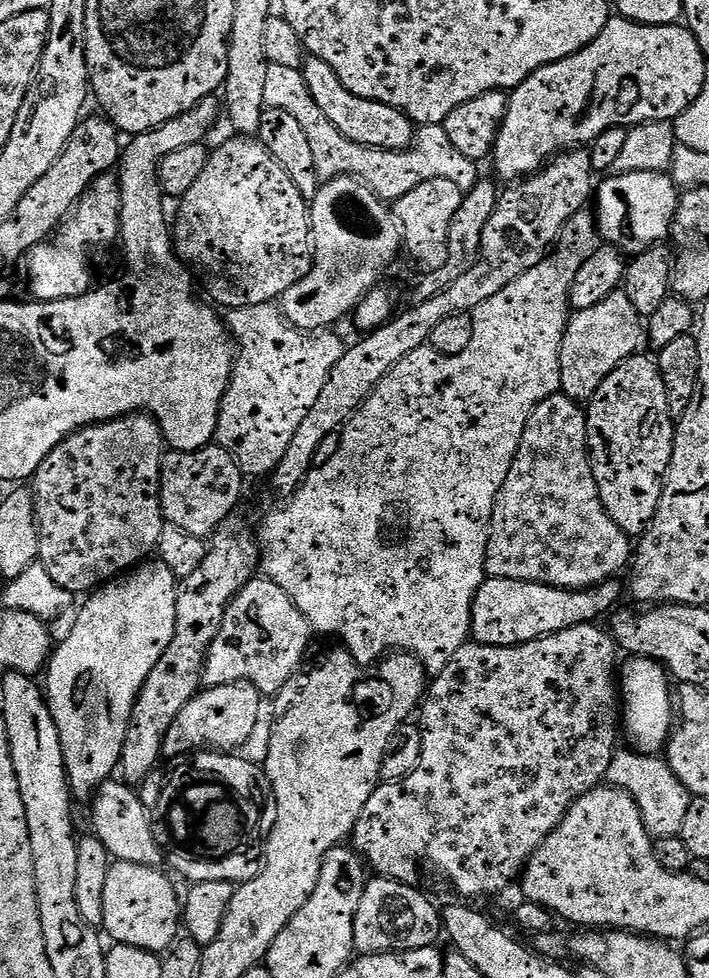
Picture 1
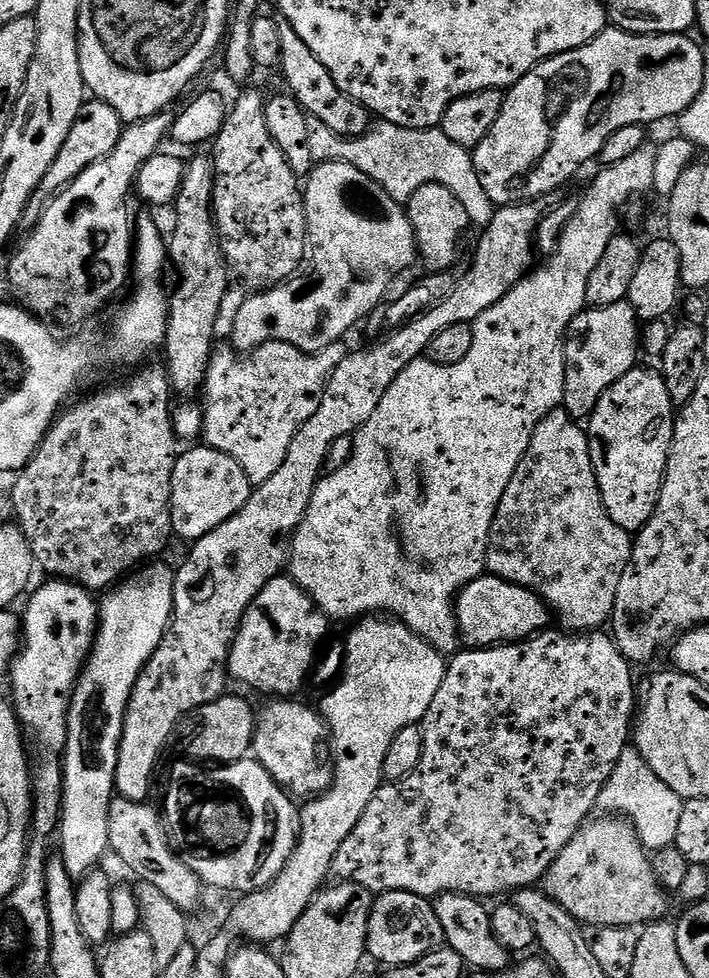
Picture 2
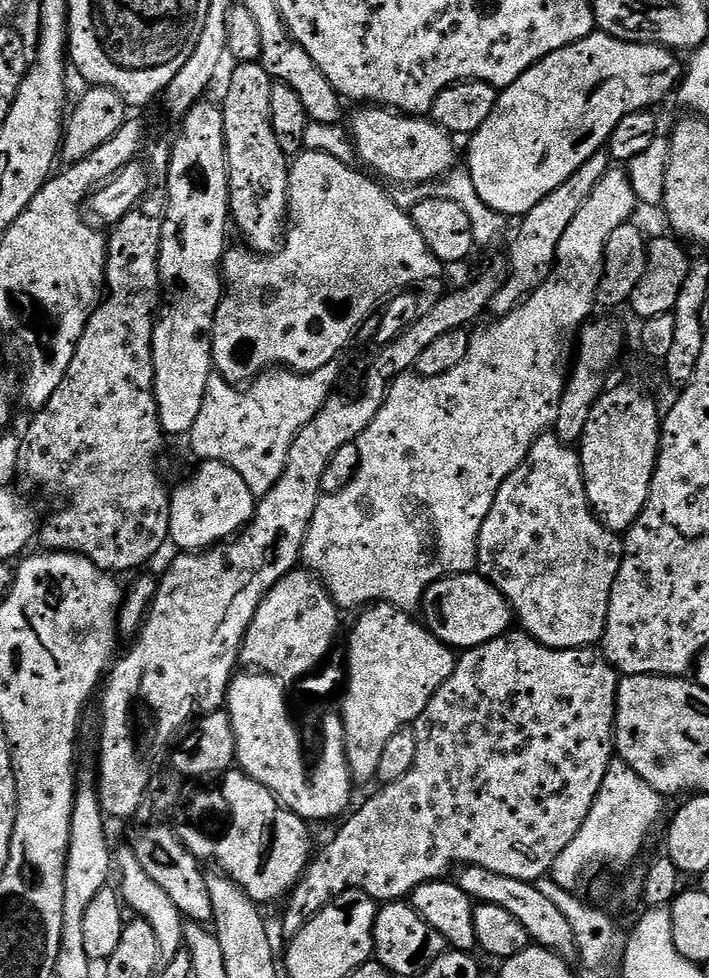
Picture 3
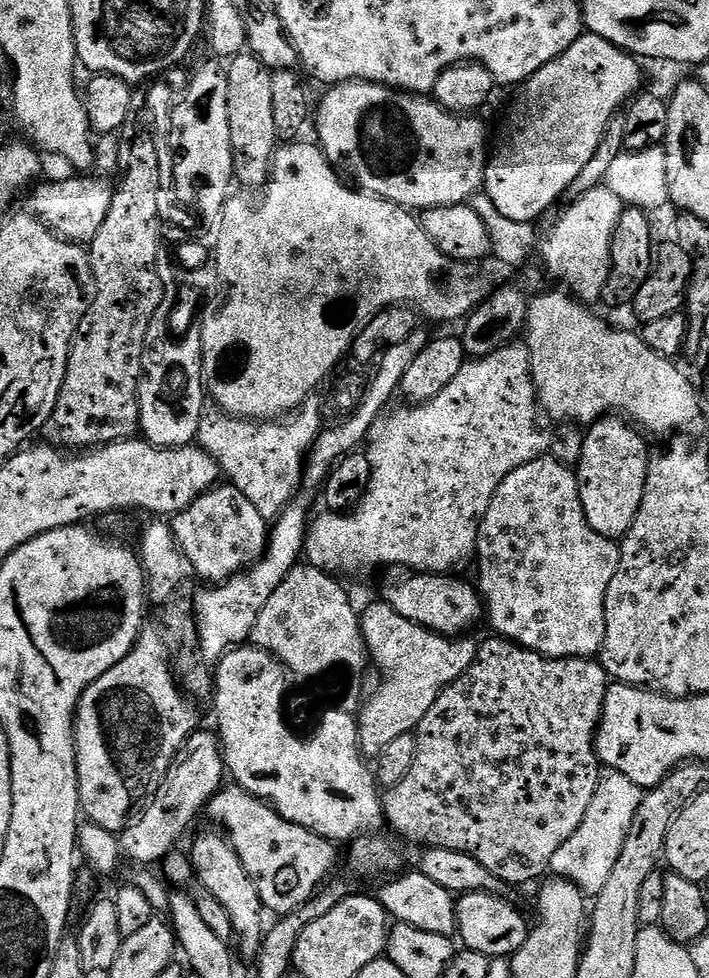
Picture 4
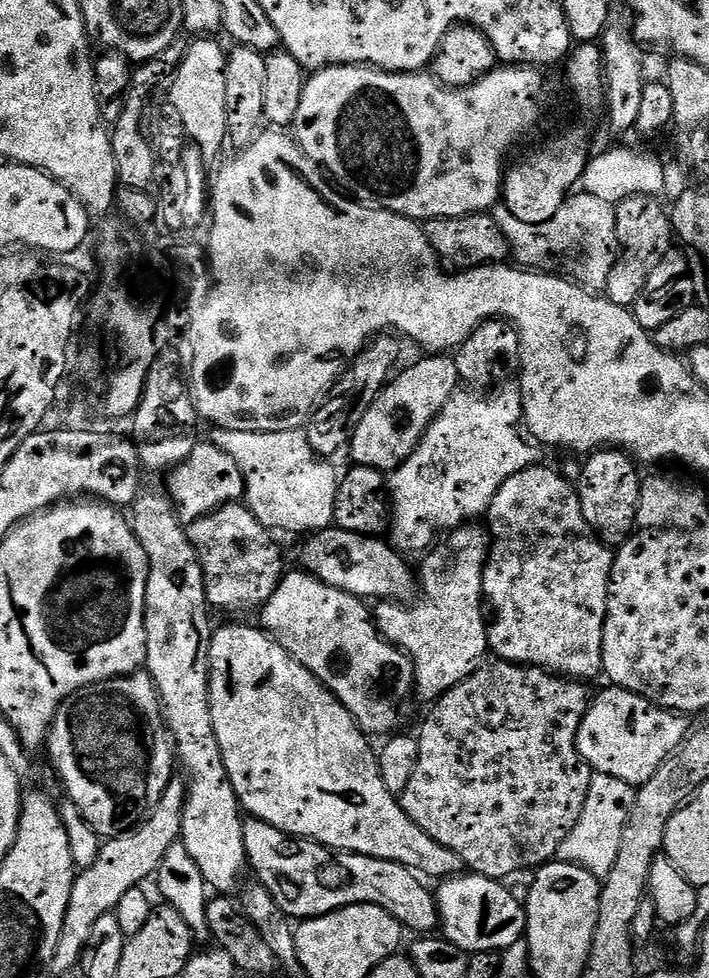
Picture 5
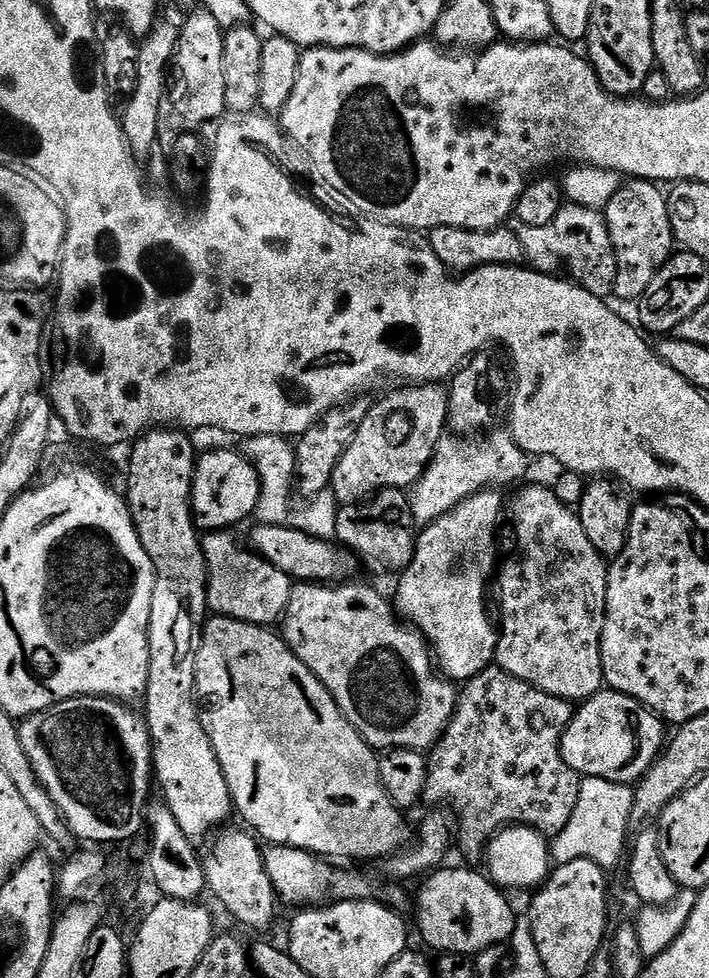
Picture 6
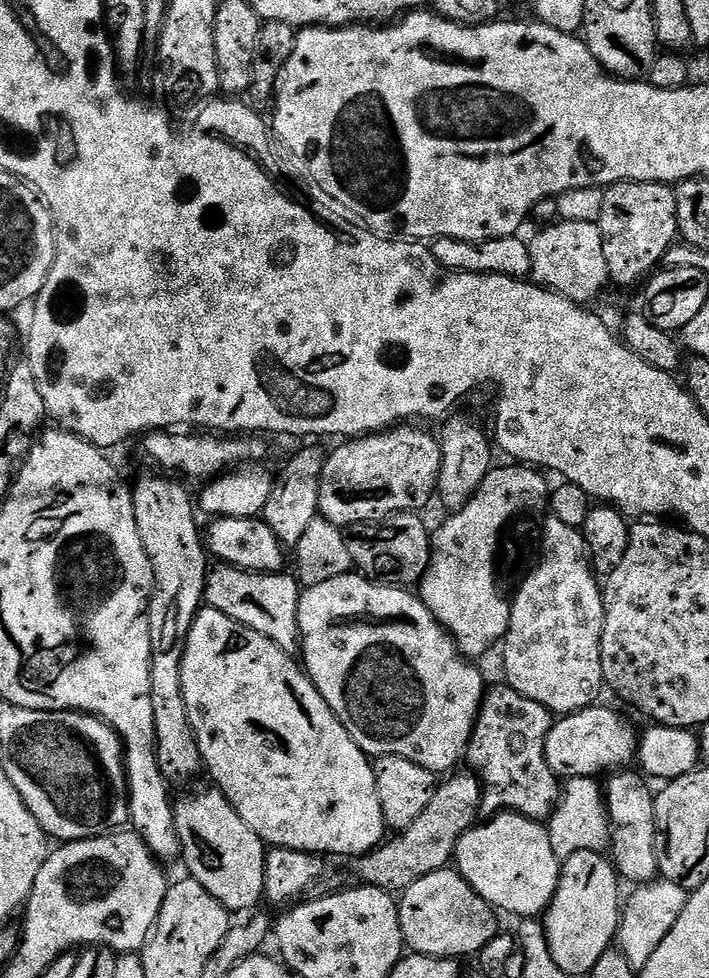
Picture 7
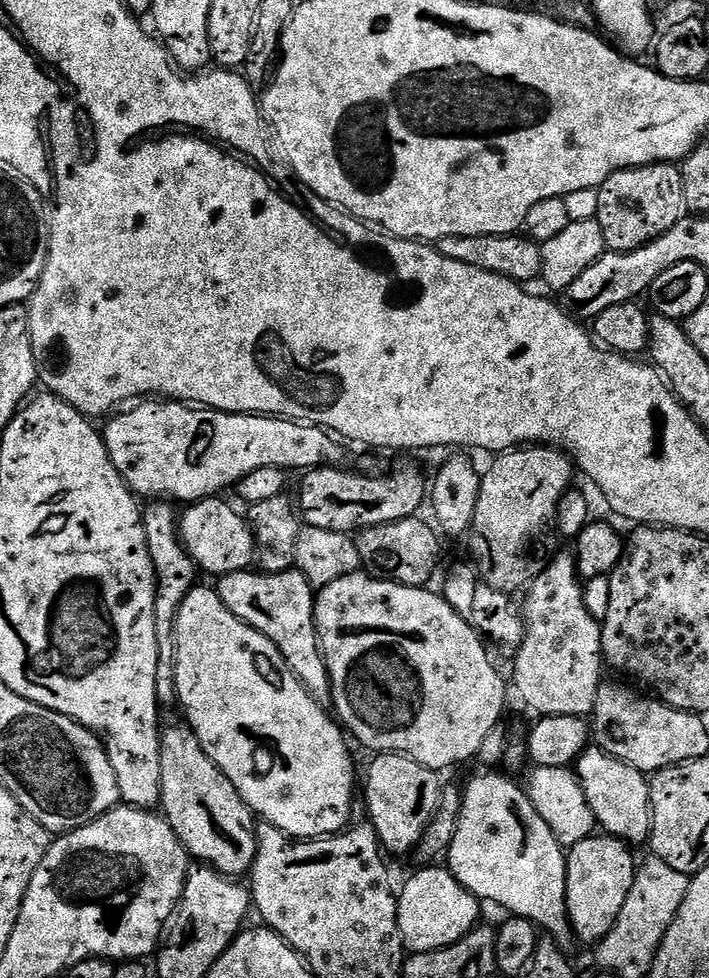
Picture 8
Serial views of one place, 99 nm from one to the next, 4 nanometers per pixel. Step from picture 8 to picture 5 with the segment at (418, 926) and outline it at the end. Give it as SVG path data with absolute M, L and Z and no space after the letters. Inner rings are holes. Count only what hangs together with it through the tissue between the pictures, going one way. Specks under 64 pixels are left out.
M457 874L435 889L436 907L440 909L439 927L443 939L466 954L473 952L504 953L514 942L525 939L524 904L499 880L475 874ZM468 875L468 876L464 876ZM440 888L440 889L439 889ZM444 928L444 932L443 932Z

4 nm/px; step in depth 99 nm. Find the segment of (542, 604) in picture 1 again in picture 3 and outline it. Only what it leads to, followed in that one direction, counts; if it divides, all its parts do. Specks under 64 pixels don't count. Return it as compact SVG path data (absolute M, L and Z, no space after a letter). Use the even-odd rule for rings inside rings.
M479 571L463 572L434 582L422 601L423 623L429 632L447 648L467 650L477 648L494 638L505 635L513 627L514 617L508 600Z

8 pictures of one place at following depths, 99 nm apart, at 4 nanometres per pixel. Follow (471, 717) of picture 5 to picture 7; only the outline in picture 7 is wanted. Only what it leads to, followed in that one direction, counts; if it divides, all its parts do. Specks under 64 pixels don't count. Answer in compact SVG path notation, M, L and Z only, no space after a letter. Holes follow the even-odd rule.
M501 682L497 688L489 687L487 691L485 691L484 704L480 707L480 717L476 719L476 728L472 731L472 741L468 743L468 751L466 753L467 763L470 762L473 764L471 767L478 773L480 783L483 785L483 796L481 798L479 811L483 813L485 817L491 818L499 813L513 810L523 813L524 816L531 817L532 820L544 822L556 811L556 806L559 804L562 795L562 784L561 781L556 781L559 780L558 773L553 770L550 766L550 762L548 762L546 758L546 738L550 734L553 723L553 713L549 712L546 706L534 702L534 698L526 698L522 694L518 694L518 690L514 690L507 683Z

